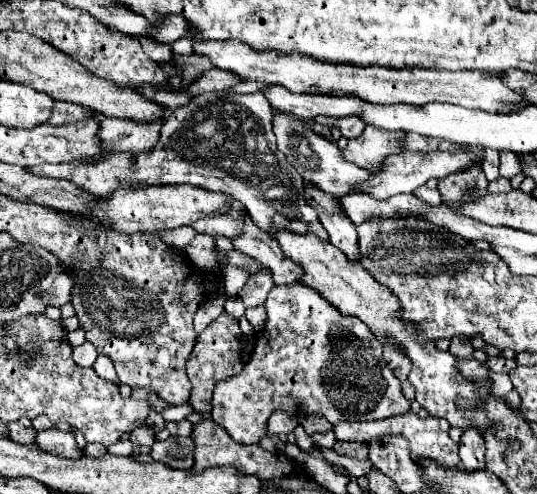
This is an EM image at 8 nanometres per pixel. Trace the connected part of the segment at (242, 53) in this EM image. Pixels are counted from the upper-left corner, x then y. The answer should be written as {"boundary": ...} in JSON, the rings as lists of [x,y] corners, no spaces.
{"boundary":[[[237,39],[229,41],[195,41],[195,53],[207,55],[215,67],[229,69],[243,77],[245,81],[267,81],[287,87],[291,93],[325,93],[335,97],[361,97],[377,105],[395,105],[395,103],[431,103],[445,101],[463,105],[469,109],[481,109],[489,113],[509,113],[509,103],[517,103],[521,95],[515,95],[509,87],[499,81],[501,73],[487,71],[435,71],[435,69],[387,69],[387,67],[361,67],[361,65],[335,65],[303,53],[279,53],[265,51],[257,53],[249,45]]]}

